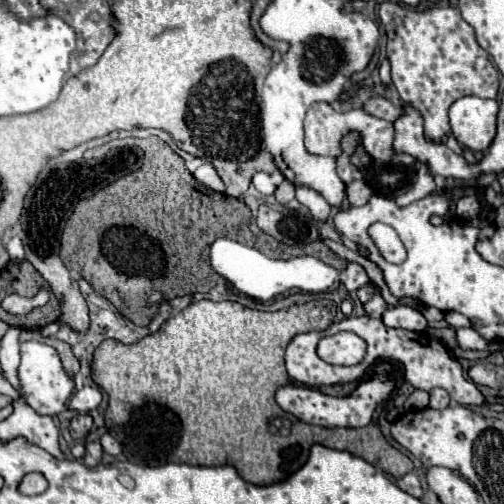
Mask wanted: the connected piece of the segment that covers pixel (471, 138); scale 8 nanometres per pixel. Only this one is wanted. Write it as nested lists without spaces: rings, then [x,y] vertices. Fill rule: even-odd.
[[[478,96],[458,98],[450,106],[450,126],[458,144],[472,152],[486,152],[496,136],[498,102]]]

